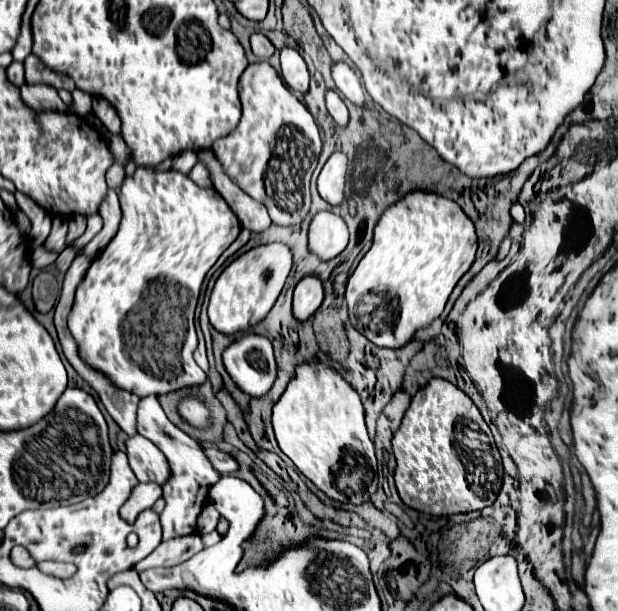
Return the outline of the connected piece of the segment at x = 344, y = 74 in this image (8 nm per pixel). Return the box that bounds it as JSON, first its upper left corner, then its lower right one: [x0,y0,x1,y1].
[333,63,365,105]

